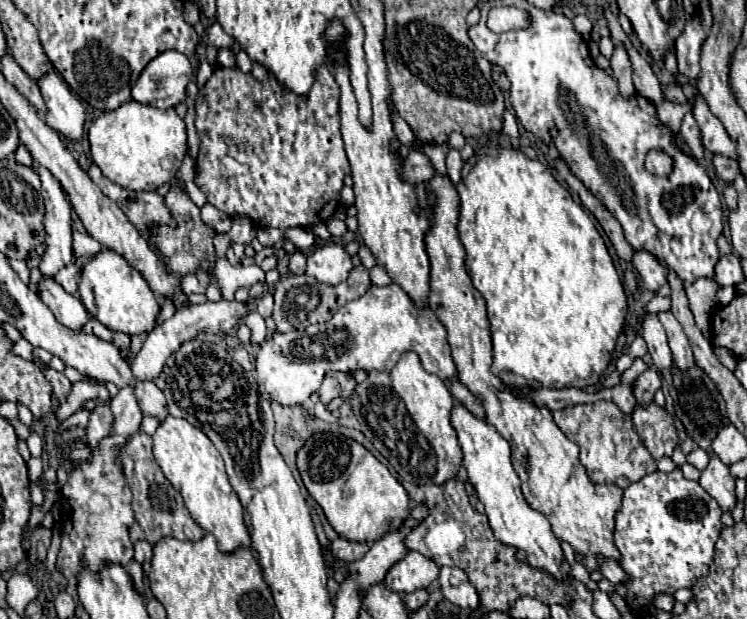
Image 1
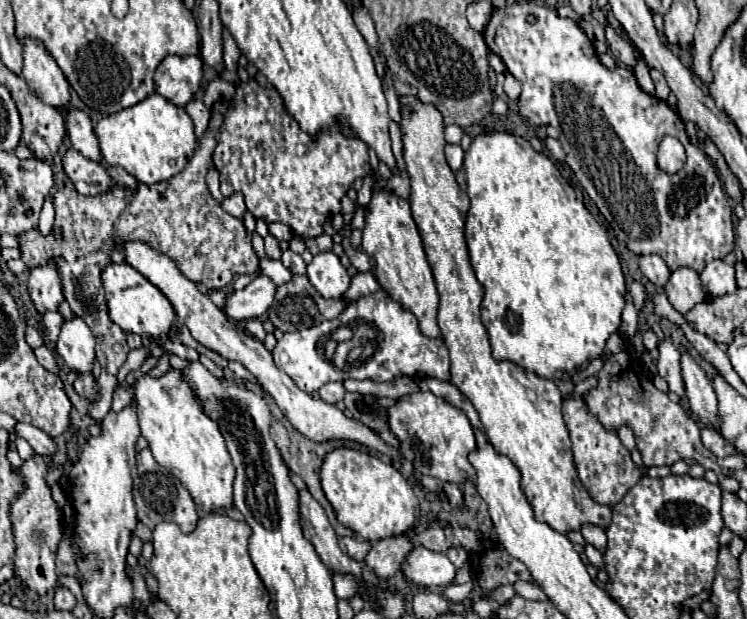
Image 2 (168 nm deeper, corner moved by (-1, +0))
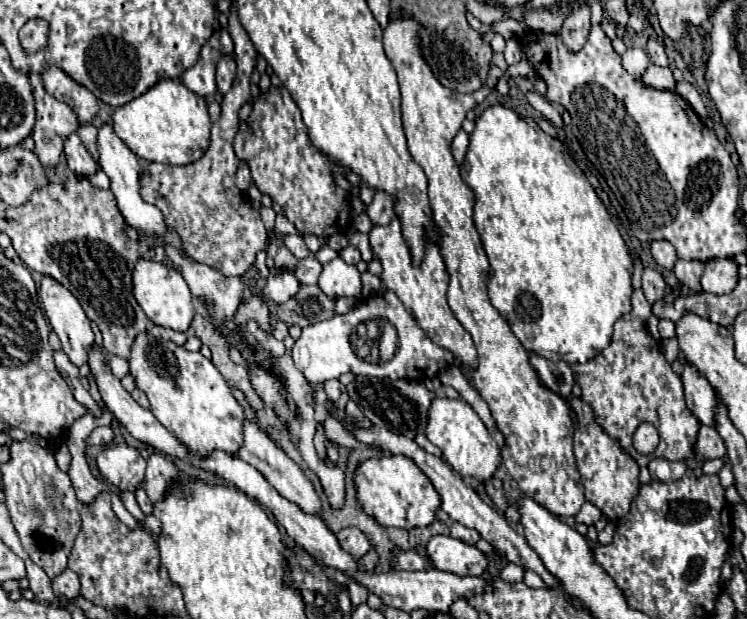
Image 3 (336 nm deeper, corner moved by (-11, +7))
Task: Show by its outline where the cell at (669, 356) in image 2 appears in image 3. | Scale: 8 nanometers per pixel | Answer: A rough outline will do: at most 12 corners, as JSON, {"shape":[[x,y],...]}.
{"shape":[[686,359],[682,383],[688,409],[714,425],[716,397],[708,379]]}

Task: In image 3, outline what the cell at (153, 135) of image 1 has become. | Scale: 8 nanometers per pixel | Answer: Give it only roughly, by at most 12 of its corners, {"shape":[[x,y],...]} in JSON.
{"shape":[[164,79],[112,115],[144,161],[188,165],[210,143],[206,99]]}

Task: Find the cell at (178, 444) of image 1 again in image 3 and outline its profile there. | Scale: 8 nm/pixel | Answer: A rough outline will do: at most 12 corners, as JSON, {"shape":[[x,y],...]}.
{"shape":[[142,333],[130,375],[192,453],[234,457],[246,419],[210,359]]}

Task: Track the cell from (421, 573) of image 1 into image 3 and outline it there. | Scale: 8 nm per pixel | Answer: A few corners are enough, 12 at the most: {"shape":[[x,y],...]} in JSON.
{"shape":[[434,535],[426,555],[434,569],[482,575],[488,559],[474,545]]}

